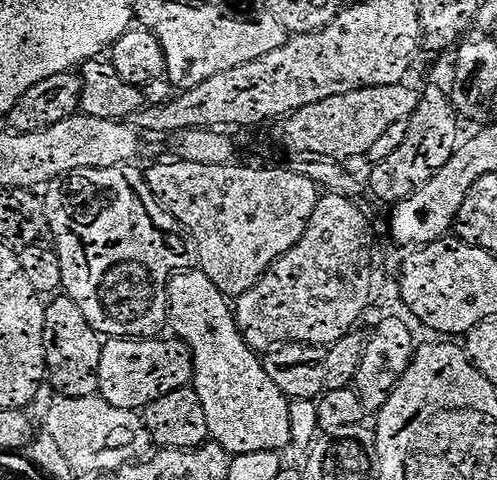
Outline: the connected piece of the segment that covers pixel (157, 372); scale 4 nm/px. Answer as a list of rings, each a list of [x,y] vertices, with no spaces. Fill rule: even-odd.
[[[114,335],[111,338],[111,341],[107,340],[102,346],[96,393],[108,403],[112,403],[112,407],[142,411],[147,405],[160,399],[171,386],[175,389],[185,389],[193,382],[194,354],[186,346],[185,341],[161,341],[161,336],[158,335]]]

